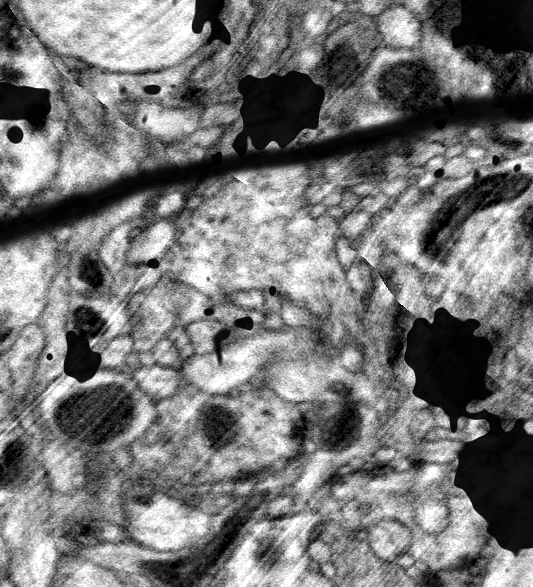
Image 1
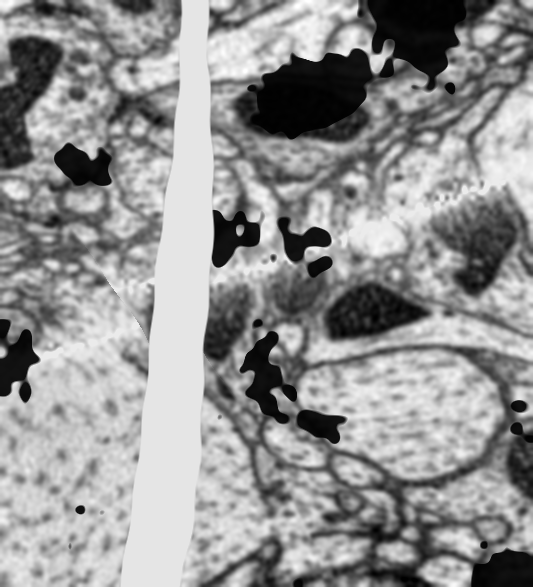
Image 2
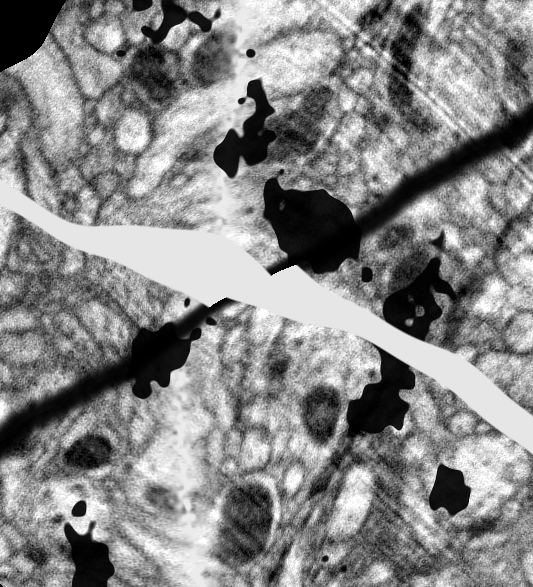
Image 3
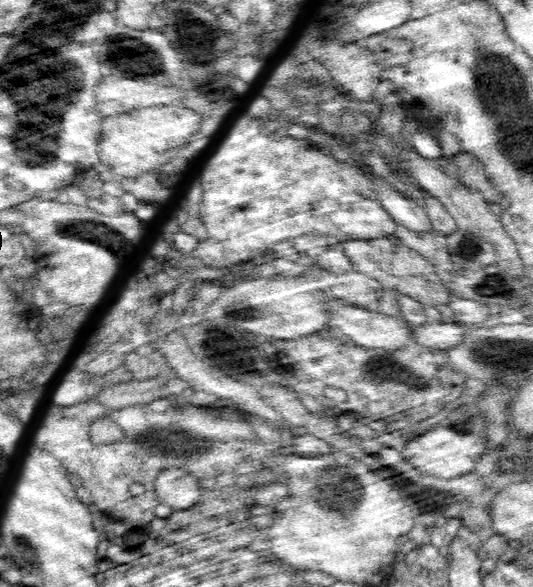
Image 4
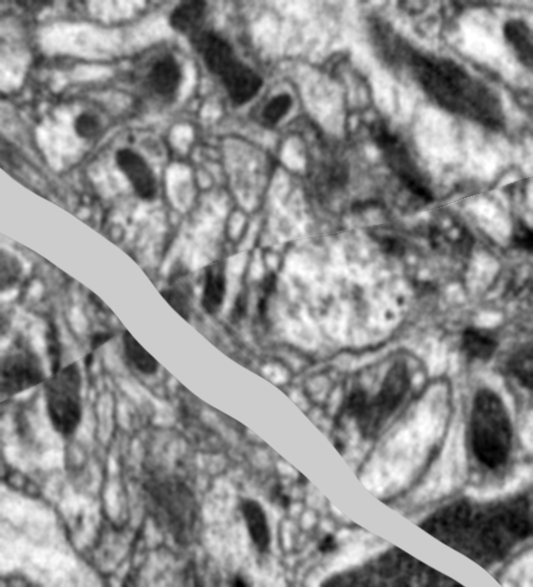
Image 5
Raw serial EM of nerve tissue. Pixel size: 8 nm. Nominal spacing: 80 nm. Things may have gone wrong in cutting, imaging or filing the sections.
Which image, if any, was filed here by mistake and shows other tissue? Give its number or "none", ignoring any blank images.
2

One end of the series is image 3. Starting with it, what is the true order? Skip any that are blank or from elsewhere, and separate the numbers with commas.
3, 1, 4, 5

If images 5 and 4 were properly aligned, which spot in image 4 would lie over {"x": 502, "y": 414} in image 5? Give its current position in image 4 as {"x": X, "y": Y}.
{"x": 149, "y": 47}

